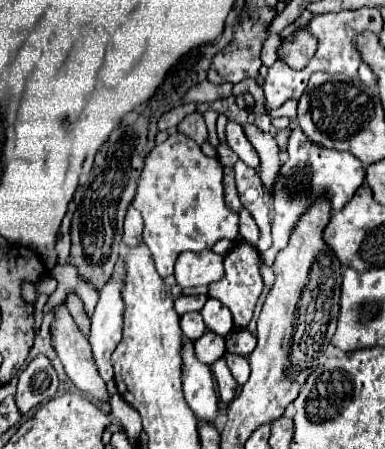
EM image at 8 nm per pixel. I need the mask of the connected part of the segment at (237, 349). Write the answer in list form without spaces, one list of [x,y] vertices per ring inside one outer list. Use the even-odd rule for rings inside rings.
[[[232,329],[226,335],[226,351],[248,357],[256,347],[256,337],[248,329]]]

